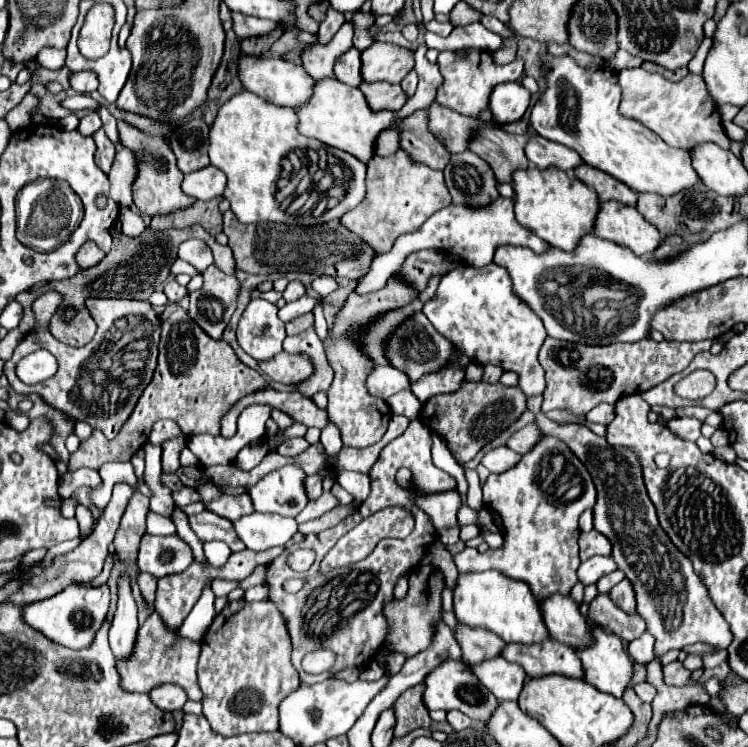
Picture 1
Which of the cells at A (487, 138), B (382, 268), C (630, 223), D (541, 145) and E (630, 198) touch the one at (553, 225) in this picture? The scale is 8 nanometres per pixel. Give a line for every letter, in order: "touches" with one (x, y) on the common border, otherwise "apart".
A: touches (517, 170)
B: touches (526, 227)
C: touches (597, 217)
D: touches (550, 167)
E: touches (587, 185)

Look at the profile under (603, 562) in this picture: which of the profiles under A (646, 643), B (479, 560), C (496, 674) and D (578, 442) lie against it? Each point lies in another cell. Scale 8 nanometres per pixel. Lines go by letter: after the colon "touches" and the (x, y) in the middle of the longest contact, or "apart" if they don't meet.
A: apart
B: touches (576, 572)
C: apart
D: touches (614, 560)

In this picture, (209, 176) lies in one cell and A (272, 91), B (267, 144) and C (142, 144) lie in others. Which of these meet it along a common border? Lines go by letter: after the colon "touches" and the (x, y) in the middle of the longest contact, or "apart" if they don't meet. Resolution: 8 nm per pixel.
A: apart
B: touches (225, 177)
C: touches (184, 191)

